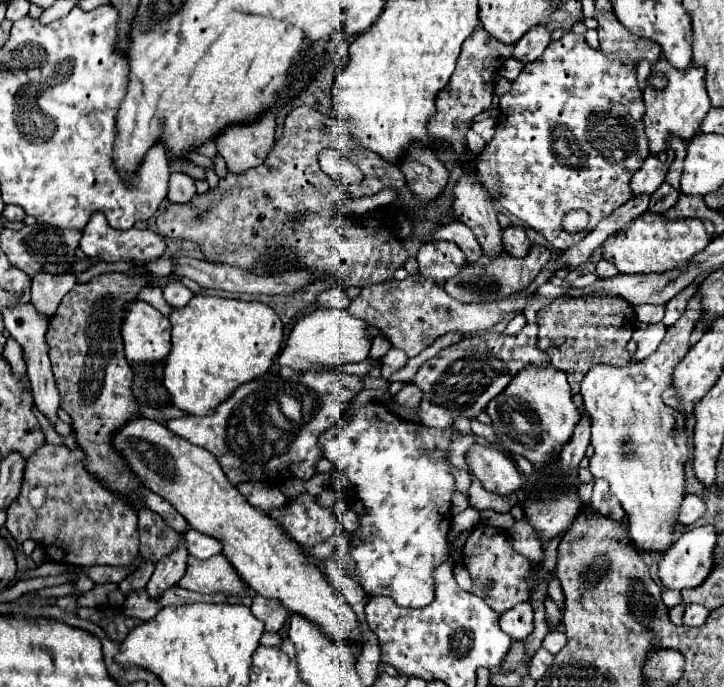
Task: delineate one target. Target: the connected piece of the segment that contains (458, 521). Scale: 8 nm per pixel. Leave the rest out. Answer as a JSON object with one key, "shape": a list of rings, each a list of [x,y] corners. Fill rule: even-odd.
{"shape":[[[468,506],[464,512],[456,514],[456,516],[452,518],[452,526],[450,526],[450,532],[448,532],[450,544],[452,544],[454,538],[458,538],[462,532],[474,530],[478,522],[480,522],[480,514],[478,514],[478,510],[472,508],[472,506]]]}

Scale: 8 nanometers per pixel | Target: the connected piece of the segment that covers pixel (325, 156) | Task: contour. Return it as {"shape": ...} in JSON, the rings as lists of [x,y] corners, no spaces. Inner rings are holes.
{"shape":[[[326,148],[318,154],[320,160],[320,168],[334,178],[338,184],[358,184],[362,180],[362,172],[358,170],[358,166],[354,162],[350,162],[348,158],[342,158],[338,150],[334,148]]]}

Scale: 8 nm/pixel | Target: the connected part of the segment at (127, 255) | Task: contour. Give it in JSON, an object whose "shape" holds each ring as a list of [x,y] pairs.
{"shape":[[[96,212],[96,214],[92,214],[92,218],[88,220],[88,224],[82,230],[80,248],[86,256],[98,256],[104,262],[118,262],[118,260],[130,262],[130,260],[156,260],[158,256],[164,254],[166,242],[160,234],[150,232],[150,230],[138,230],[138,228],[130,228],[130,230],[122,230],[122,232],[112,230],[106,216]]]}

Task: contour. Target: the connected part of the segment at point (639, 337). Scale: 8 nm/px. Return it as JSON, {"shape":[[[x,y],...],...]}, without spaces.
{"shape":[[[640,322],[632,334],[632,340],[638,344],[638,350],[632,360],[642,360],[648,354],[652,354],[658,348],[658,344],[662,342],[664,332],[666,332],[666,326],[662,322],[660,324],[642,324]]]}

